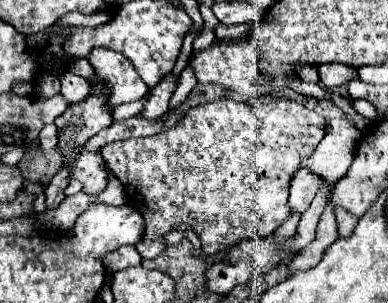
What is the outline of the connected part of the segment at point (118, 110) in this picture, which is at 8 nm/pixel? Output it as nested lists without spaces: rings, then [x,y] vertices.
[[[147,92],[147,94],[139,101],[122,104],[114,108],[114,112],[112,113],[113,121],[114,122],[121,121],[132,116],[135,116],[143,109],[149,97],[150,92]]]

